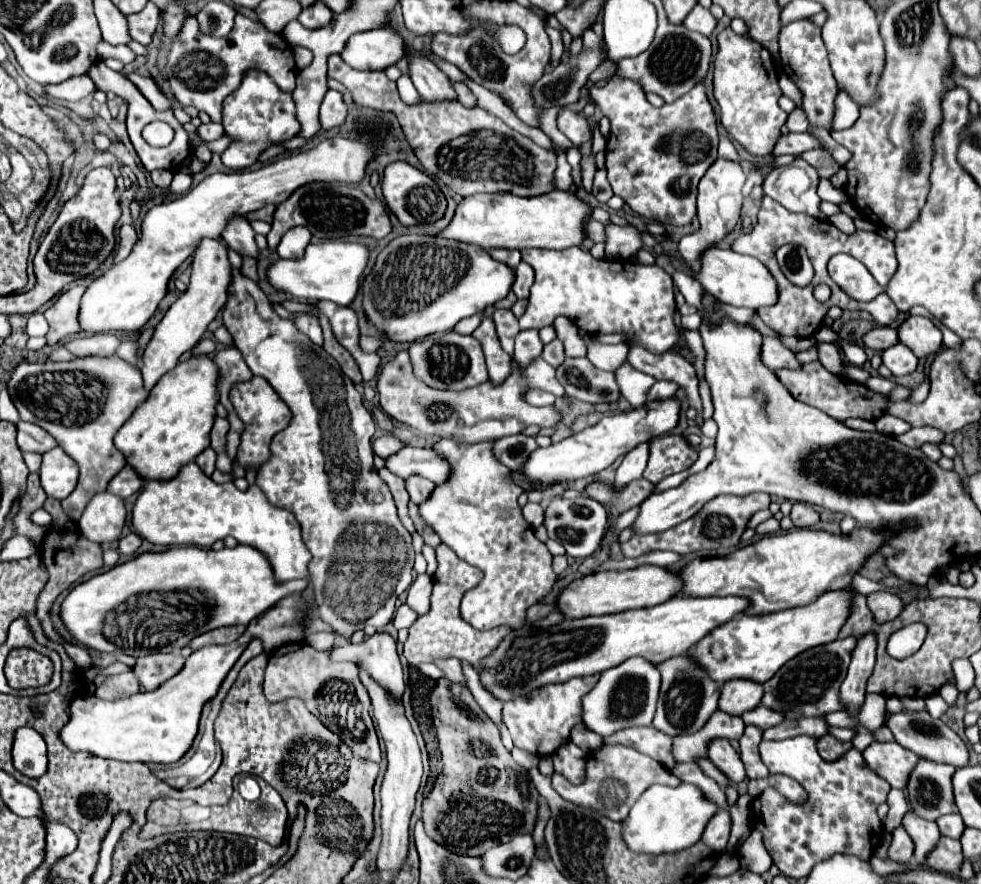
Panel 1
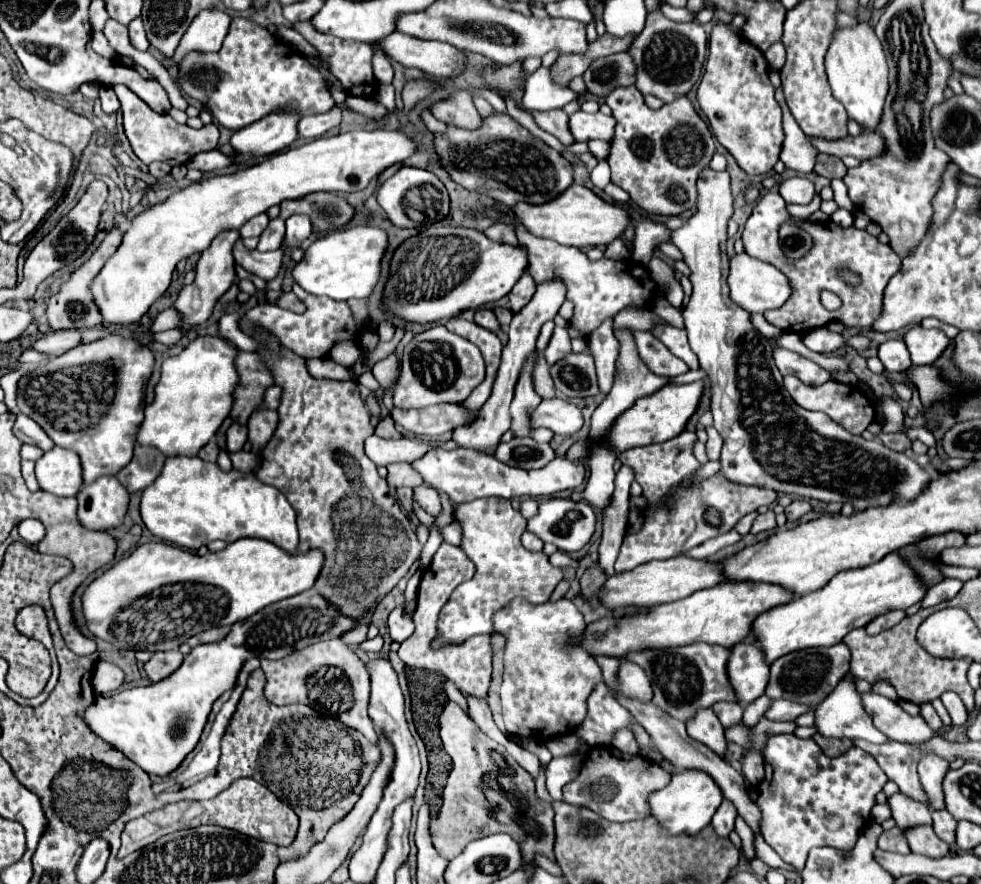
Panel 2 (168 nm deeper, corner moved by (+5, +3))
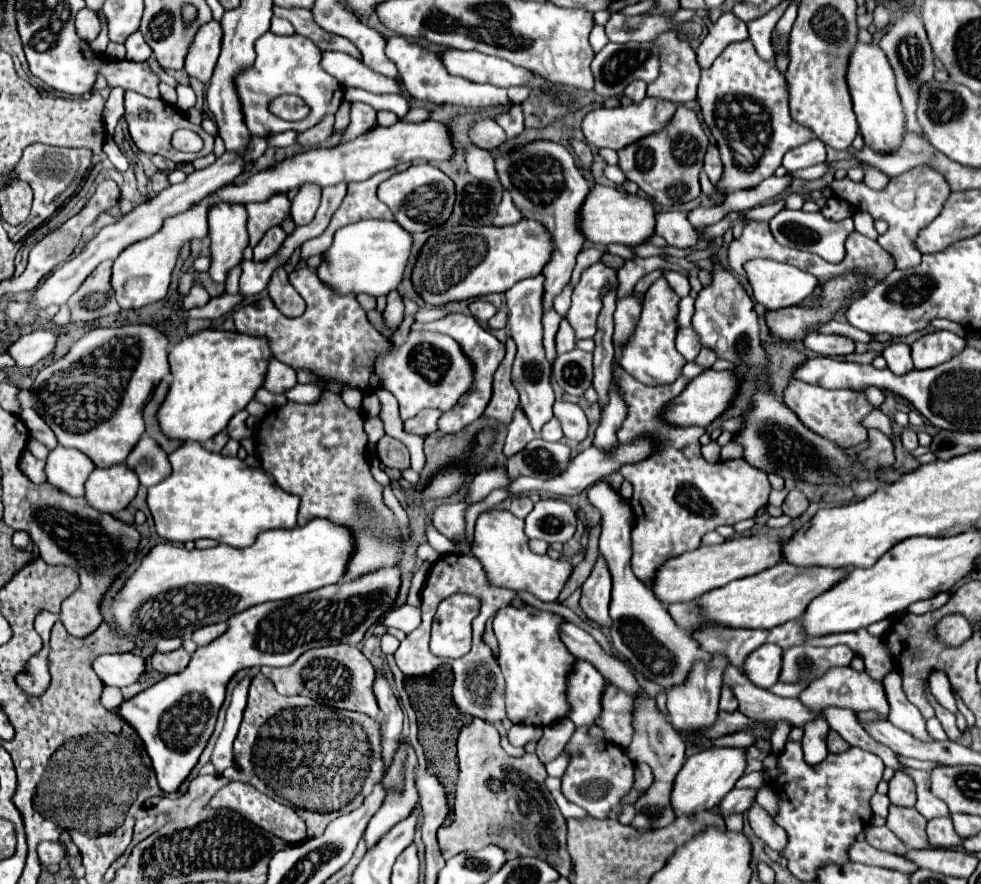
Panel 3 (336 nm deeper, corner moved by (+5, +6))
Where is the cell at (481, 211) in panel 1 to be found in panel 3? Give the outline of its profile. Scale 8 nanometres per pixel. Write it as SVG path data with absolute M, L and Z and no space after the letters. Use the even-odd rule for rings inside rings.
M595 184L581 210L579 210L579 230L585 236L585 240L593 244L625 244L625 246L635 246L645 242L653 234L655 226L655 208L653 202L641 196L627 194L625 190L615 190L609 186Z

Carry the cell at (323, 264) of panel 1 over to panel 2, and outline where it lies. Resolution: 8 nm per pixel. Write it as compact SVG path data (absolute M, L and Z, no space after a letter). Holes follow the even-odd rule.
M359 225L332 232L325 239L313 241L313 245L305 251L305 259L293 269L293 279L311 295L327 295L335 301L347 301L353 297L369 297L381 275L381 259L387 249L387 233L379 227Z

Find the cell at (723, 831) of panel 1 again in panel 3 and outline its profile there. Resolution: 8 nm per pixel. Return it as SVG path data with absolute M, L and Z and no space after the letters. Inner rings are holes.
M733 788L719 804L719 812L723 818L731 816L731 814L743 814L749 808L749 802L753 802L755 798L755 790L739 790Z

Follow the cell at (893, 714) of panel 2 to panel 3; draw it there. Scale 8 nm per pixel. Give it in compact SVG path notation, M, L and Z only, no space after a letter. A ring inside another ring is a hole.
M851 666L829 670L829 674L825 674L825 678L819 678L809 688L805 688L799 694L799 700L807 710L811 710L815 714L819 714L821 710L825 710L829 706L837 706L837 708L849 708L855 712L877 712L877 716L881 720L887 720L887 716L889 716L889 702L887 702L883 686L879 682L873 682L867 676L867 672L855 672Z

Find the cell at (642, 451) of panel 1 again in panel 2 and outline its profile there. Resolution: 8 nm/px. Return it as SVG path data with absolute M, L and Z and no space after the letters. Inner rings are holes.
M623 465L617 471L617 479L615 479L615 493L613 493L613 501L611 505L605 509L603 515L603 537L599 543L599 567L603 569L603 573L607 577L615 575L615 559L627 529L627 513L629 513L629 487L633 483L633 471Z

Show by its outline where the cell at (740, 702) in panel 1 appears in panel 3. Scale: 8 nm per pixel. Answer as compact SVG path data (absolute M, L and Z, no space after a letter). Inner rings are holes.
M765 644L759 646L757 650L753 650L741 670L745 672L745 676L759 688L769 688L777 682L779 678L779 670L781 670L781 654L783 650L779 646L773 644Z

